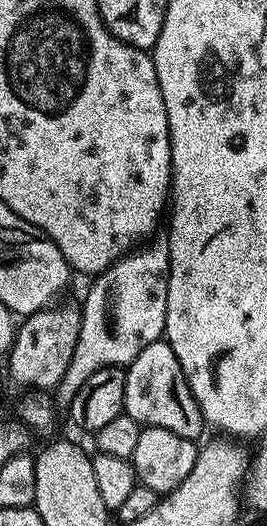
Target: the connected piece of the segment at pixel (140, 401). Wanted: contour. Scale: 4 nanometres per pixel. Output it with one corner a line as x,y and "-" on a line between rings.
159,341
142,347
138,356
125,368
125,372
125,415
143,427
172,429
172,433
180,433
180,437
192,440
199,438
198,434
204,428
201,405
184,377
184,369
180,361
176,361
176,353
172,353
169,343

